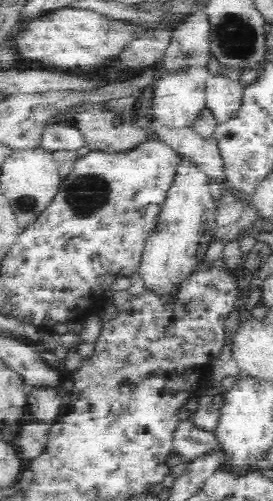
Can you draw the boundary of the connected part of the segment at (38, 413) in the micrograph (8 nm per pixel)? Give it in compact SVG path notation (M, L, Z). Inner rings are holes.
M51 388L42 390L28 389L30 396L28 396L28 414L30 421L40 422L44 424L54 424L58 420L58 416L62 415L62 410L58 408L65 408L66 398L64 394L56 394L58 390ZM64 400L64 402L60 402Z

